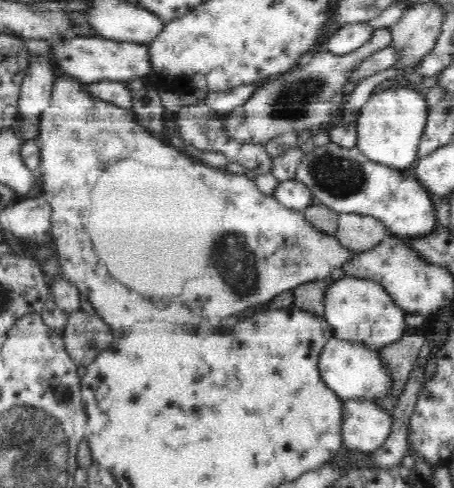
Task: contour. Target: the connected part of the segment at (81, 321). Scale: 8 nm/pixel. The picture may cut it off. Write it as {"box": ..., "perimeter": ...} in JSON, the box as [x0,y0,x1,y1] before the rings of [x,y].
{"box":[62,308,114,365],"perimeter":[[[80,308],[68,314],[62,330],[66,351],[78,365],[89,365],[114,340],[110,325],[102,317]]]}

